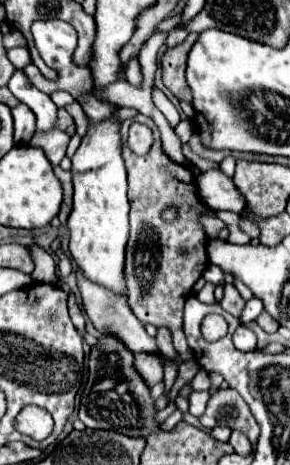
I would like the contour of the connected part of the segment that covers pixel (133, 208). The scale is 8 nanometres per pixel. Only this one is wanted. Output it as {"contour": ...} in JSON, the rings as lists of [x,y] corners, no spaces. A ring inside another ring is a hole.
{"contour":[[[136,115],[132,119],[126,119],[120,123],[120,137],[122,137],[122,157],[128,169],[128,199],[130,199],[130,241],[126,247],[126,279],[128,279],[128,303],[134,311],[134,315],[142,321],[142,323],[152,323],[156,327],[168,327],[172,333],[172,341],[174,347],[178,351],[178,355],[182,357],[182,361],[190,361],[194,355],[186,343],[184,331],[182,331],[182,309],[184,309],[184,301],[190,295],[194,283],[200,279],[200,273],[204,273],[204,269],[208,267],[208,237],[204,235],[204,227],[200,223],[200,215],[210,215],[212,209],[200,199],[198,191],[196,191],[196,179],[192,175],[192,171],[184,165],[174,163],[164,151],[162,151],[162,143],[160,143],[160,131],[156,127],[156,123],[150,117],[144,115]],[[138,121],[144,123],[152,129],[154,133],[154,147],[150,149],[150,153],[146,157],[136,157],[128,145],[126,145],[126,137],[128,137],[128,127]],[[168,205],[176,205],[178,207],[178,219],[168,225],[160,219],[160,213],[168,207]]]}

